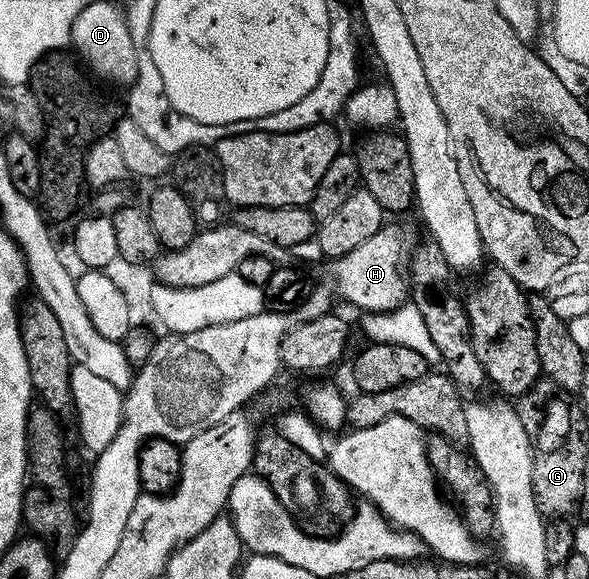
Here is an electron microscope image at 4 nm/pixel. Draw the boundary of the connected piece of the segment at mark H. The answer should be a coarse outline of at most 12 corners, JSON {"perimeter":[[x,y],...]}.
{"perimeter":[[388,223],[338,257],[334,291],[364,313],[409,296],[407,232]]}

